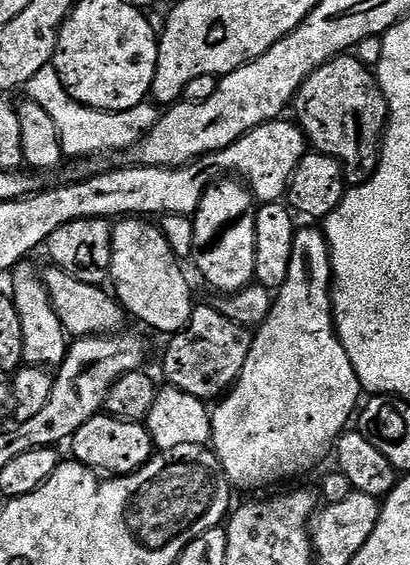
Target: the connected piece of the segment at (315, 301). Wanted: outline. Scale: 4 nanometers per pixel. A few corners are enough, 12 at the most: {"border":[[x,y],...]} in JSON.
{"border":[[320,226],[211,411],[230,484],[305,475],[363,399]]}

